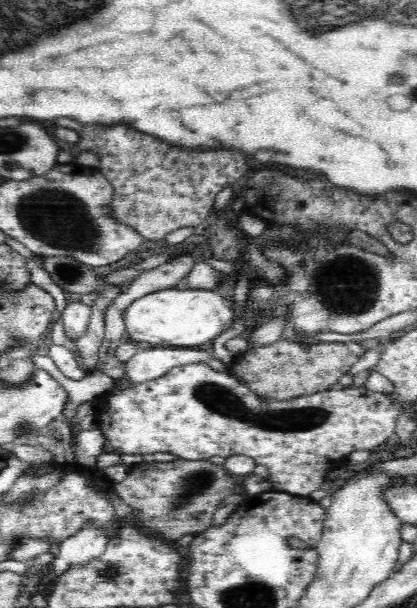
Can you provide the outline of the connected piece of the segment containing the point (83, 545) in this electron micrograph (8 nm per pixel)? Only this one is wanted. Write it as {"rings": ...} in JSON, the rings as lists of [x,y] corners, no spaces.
{"rings":[[[84,525],[78,534],[60,542],[60,554],[50,563],[54,566],[55,581],[68,569],[84,567],[92,559],[98,559],[108,546],[108,541],[105,531],[95,525]]]}

